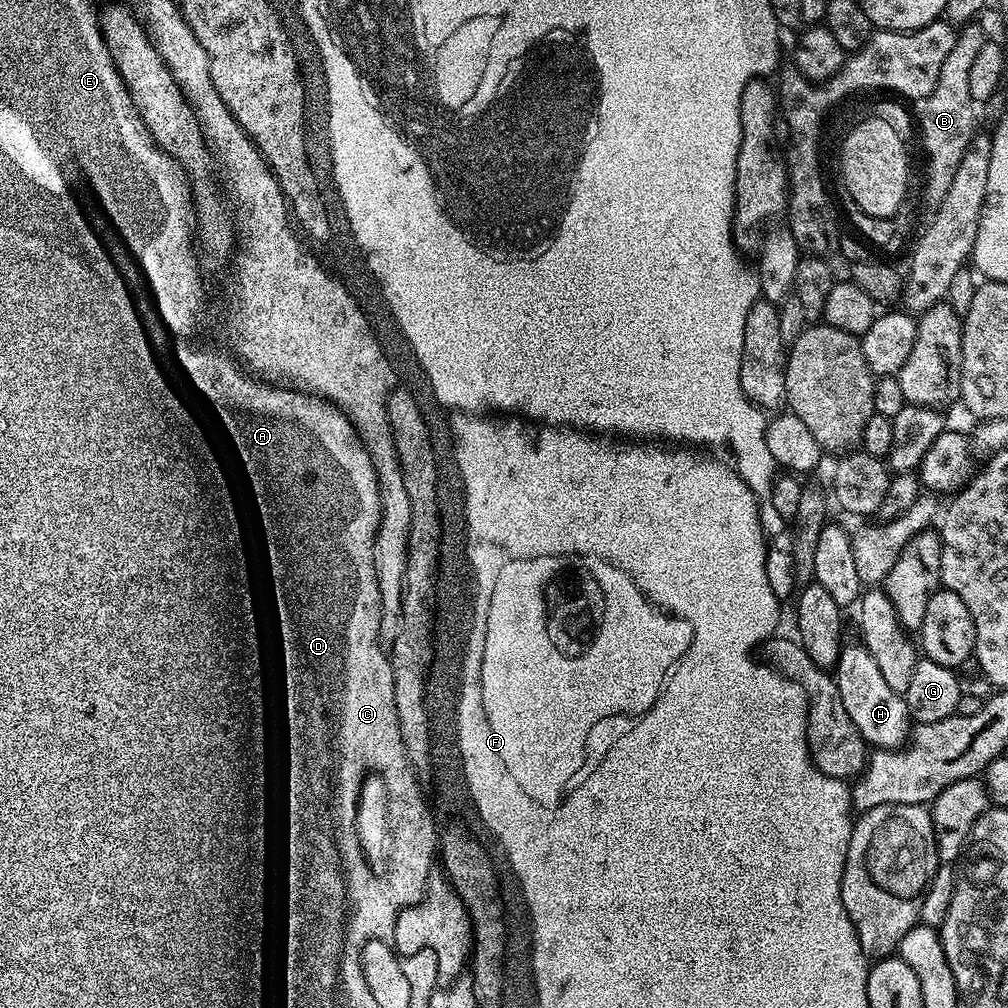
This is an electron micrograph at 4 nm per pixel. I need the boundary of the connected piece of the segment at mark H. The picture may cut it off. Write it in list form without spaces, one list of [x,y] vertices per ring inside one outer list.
[[[848,642],[842,646],[832,670],[843,709],[850,715],[850,720],[858,727],[867,745],[874,748],[901,747],[910,734],[908,705],[899,693],[887,685],[886,678],[879,672],[879,667],[870,652],[863,644],[855,643]]]

